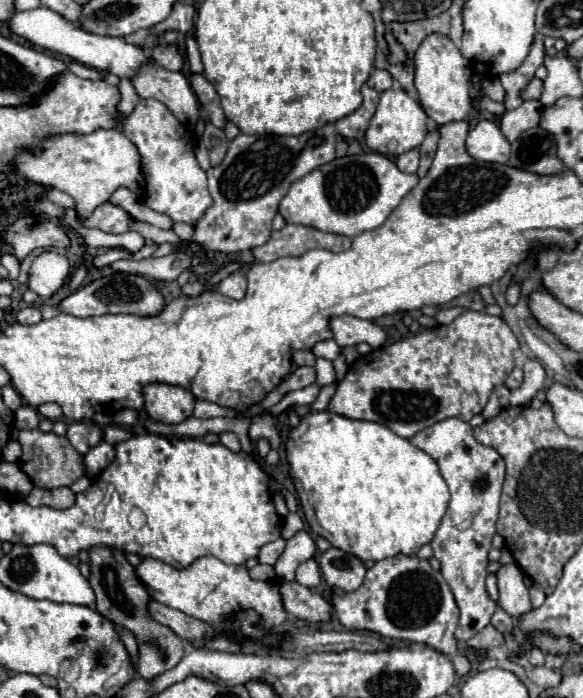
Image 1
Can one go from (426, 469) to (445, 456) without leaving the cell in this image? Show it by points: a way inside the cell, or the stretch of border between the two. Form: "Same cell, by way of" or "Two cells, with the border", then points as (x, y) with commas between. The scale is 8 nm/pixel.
Two cells, with the border (409, 439), (414, 446), (423, 450), (436, 461), (440, 474), (446, 481), (451, 494), (446, 513), (429, 544)

